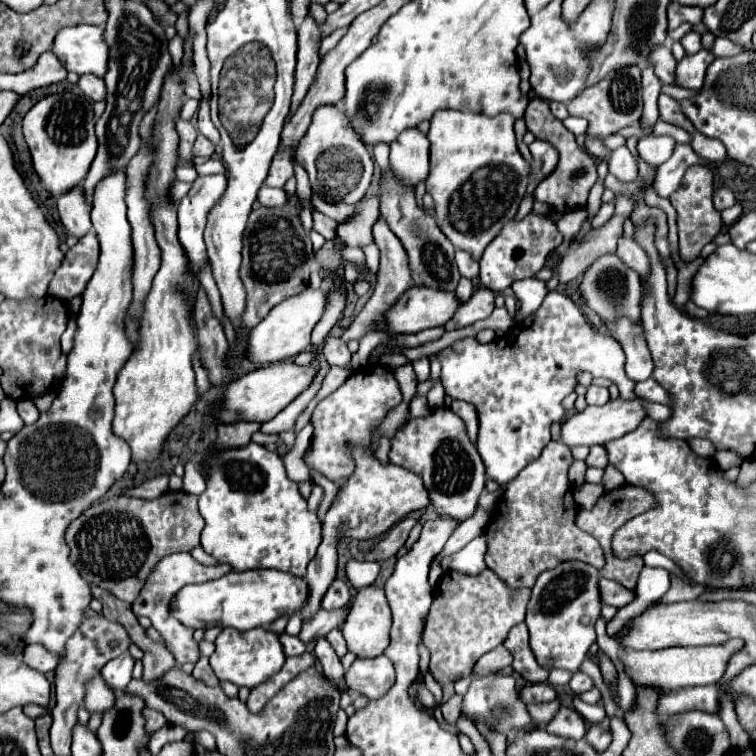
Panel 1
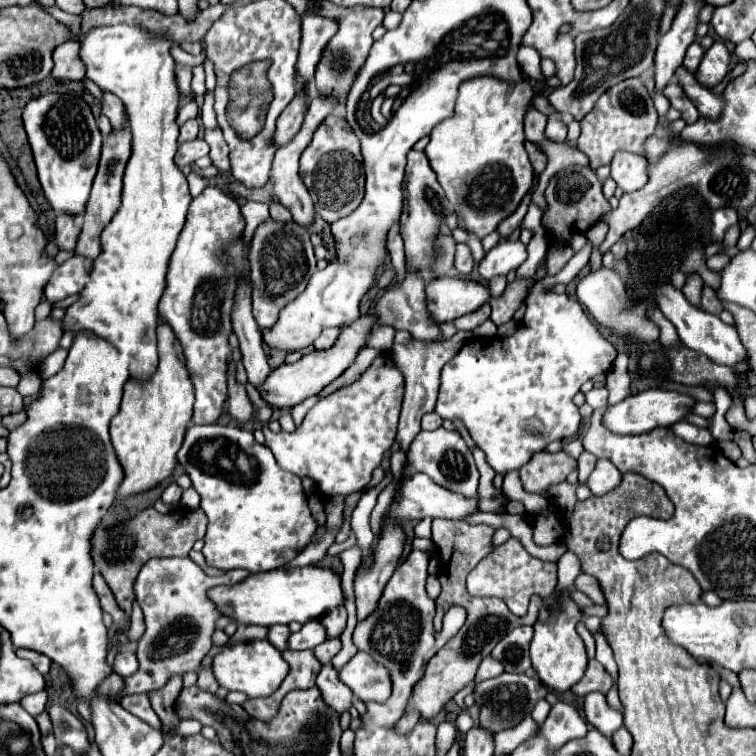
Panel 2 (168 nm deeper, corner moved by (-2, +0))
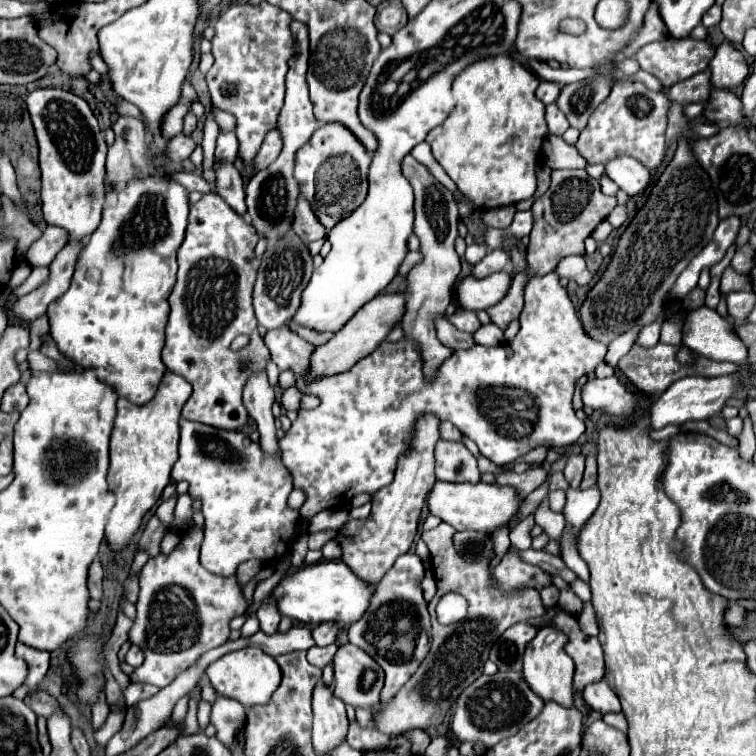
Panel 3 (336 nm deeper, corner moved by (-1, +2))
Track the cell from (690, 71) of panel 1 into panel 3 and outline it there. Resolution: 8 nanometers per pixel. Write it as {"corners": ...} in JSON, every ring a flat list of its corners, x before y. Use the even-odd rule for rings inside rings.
{"corners":[[722,42,710,60,712,86,714,88,736,88,748,76,748,62,740,50,732,44]]}

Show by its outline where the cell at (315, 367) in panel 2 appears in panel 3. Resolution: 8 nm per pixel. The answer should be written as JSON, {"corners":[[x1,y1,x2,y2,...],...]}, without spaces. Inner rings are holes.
{"corners":[[396,292,396,294,378,294,374,300,370,300,368,304,364,304,356,316,352,316,352,320,332,336,332,340,328,340,322,346,316,346,312,356,310,356,310,370,308,370,308,378,320,378,320,376,330,376,330,374,340,374,344,370,350,370,360,358,368,356,386,336,388,332,394,328,394,324,400,322,404,314,404,292]]}

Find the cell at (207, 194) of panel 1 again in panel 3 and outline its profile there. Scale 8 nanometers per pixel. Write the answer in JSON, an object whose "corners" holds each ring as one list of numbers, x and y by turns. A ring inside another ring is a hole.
{"corners":[[204,194,198,202,194,202,194,204,190,206,186,238,184,238,180,250,178,250,178,278,176,278,174,290,172,290,170,298,168,298,168,302,170,302,170,316,168,316,168,324,166,324,166,346,164,346,164,350,162,350,162,360,164,360,164,364,166,364,172,372,180,372,180,374,192,384,192,396,190,396,190,400,186,402,186,406,184,406,184,410,182,410,182,418,186,418,186,420,194,420,194,422,208,424,208,426,214,426,214,428,228,428,228,430,242,428,242,426,246,424,246,420,248,420,248,412,246,412,246,408,244,408,244,404,242,404,242,386,246,384,246,380,248,380,248,376,250,376,248,368,252,366,256,372,258,372,258,370,264,370,266,362,270,360,270,352,268,352,268,348,266,348,266,344,264,344,264,338,258,334,256,316,254,316,254,308,252,308,252,286,254,286,256,270,258,270,258,260,254,258,254,246,256,246,256,244,258,244,258,232,256,232,256,228,252,228,252,224,250,224,244,216,236,214,236,212,224,202,222,196,218,196,218,194],[240,334,250,336,250,344,248,344,246,348,242,348,240,352,232,352,232,350,230,350,230,344,232,344,232,340,234,340,236,336,240,336]]}

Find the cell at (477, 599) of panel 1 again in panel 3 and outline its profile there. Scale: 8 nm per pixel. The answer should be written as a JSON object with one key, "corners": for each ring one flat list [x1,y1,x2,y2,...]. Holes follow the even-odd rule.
{"corners":[[440,524,430,532,422,534,422,540,426,542,432,558,434,578,438,584,438,592,428,604,430,616,432,616,432,648,416,674,402,686,402,690,384,706,384,712,374,716,376,728,388,736,398,736,410,728,430,728,440,726,444,716,454,706,454,700,460,696,464,688,468,688,484,668,484,662,488,660,488,652,492,644,516,622,526,622,528,618,542,618,546,614,546,608,540,600,540,592,526,588,518,594,502,594,496,588,490,586,490,560,492,556,478,558,474,562,466,562,454,548,454,528,448,524],[446,592,458,592,462,594,468,604,470,612,468,616,450,626,442,626,436,622,436,604]]}

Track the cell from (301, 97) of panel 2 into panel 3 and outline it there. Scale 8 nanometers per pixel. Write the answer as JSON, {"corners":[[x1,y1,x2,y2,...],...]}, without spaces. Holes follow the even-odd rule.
{"corners":[[274,128,272,132,268,132,268,136,264,136,264,142,262,142,262,148,256,156,256,168,262,170,266,168,268,164,272,164,278,154,282,152,282,142,280,142,280,130]]}

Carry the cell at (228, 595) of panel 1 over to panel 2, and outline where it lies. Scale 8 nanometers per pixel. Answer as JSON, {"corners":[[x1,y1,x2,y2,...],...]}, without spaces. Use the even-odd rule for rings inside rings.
{"corners":[[305,566,305,568,277,568,271,572,257,572,247,578,247,582,239,582,237,586,217,586,209,590,209,598,219,604,219,610,225,616,231,616,233,620,241,624,261,624,261,626,271,626,271,624,289,624,289,622,311,622,319,620,325,612,339,608,345,604,345,594,341,588,341,576,333,572,331,568,319,568,319,566]]}

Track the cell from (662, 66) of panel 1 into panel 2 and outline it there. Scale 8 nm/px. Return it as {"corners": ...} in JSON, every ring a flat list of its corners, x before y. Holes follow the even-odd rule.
{"corners":[[683,66,675,72,675,78,681,82,685,94,695,102,699,114,707,120,719,120,725,108,723,94,715,94,713,90,701,86,693,74,689,74]]}

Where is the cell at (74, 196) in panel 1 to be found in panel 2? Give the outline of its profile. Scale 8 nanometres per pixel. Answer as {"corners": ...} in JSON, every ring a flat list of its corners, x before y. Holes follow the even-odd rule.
{"corners":[[69,216,55,218,55,242,57,242,59,250,75,250,79,232,81,230,79,230,75,218,69,218]]}

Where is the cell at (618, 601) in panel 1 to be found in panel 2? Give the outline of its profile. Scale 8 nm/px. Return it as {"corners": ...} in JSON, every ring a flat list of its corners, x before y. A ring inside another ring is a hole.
{"corners":[[579,574,577,580,575,580,575,588,585,592,595,604,605,604,605,598,603,598,603,592,601,592,601,586,595,582,593,576,589,574]]}

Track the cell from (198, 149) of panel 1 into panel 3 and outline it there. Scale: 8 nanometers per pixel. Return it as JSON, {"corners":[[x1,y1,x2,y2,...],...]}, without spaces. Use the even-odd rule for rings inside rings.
{"corners":[[178,134,178,136,174,136,172,140,168,140,166,156,168,156,174,164,180,164,182,160,190,158,190,154,194,152,194,148,196,148,196,142,194,142,190,136]]}

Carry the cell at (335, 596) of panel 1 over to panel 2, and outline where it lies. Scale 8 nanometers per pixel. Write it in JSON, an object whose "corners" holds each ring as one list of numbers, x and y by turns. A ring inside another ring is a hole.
{"corners":[[341,608,341,610,331,610,331,612,325,614,319,622,323,624,327,638,339,638,341,632,345,630,345,624,347,624,347,612,345,612,345,608]]}

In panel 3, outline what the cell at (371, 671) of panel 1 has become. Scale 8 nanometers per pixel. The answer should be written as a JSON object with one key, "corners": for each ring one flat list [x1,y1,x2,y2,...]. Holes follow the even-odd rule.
{"corners":[[344,644,334,656,336,686,334,694,354,708,378,704,384,686,384,670,358,646]]}

